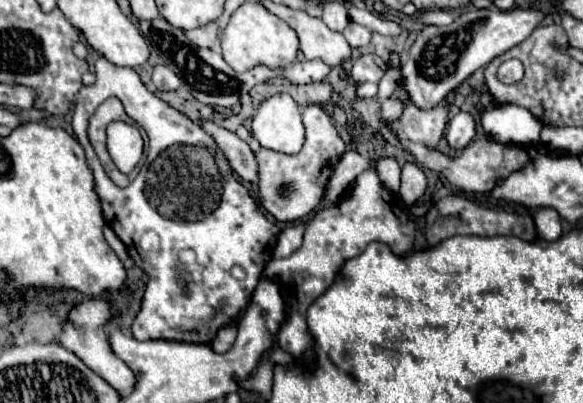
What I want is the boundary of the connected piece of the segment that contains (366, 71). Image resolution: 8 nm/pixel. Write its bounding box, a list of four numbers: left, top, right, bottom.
[349,55,387,85]

